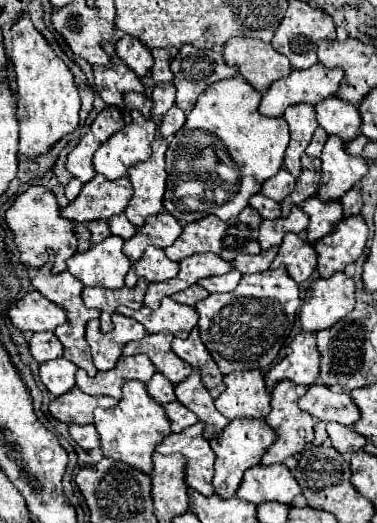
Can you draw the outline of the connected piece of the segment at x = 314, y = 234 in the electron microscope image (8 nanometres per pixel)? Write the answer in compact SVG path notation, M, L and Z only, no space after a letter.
M310 197L304 201L302 209L310 215L308 237L306 237L308 243L314 243L314 241L322 239L324 235L332 233L332 229L342 219L342 203L340 201L330 201L330 205L326 205L326 201L318 201L318 197Z

